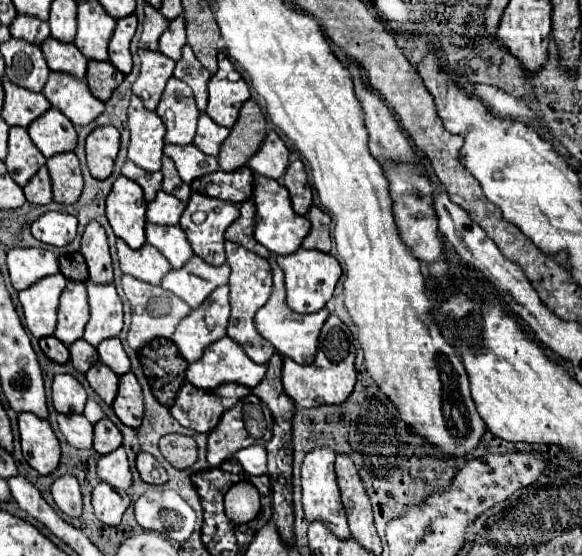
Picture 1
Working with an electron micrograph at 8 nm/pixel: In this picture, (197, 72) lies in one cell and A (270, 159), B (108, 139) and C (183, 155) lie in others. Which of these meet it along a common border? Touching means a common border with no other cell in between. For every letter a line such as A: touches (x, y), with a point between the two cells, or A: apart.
A: apart
B: apart
C: apart

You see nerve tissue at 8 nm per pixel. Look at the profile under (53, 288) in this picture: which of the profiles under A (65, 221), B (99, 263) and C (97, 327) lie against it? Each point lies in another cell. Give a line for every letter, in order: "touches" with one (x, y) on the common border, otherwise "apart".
A: apart
B: apart
C: apart

